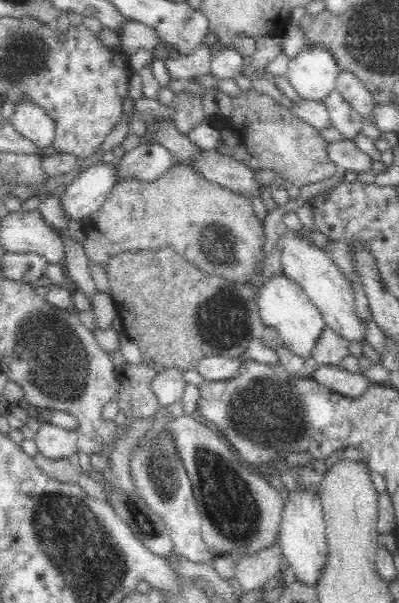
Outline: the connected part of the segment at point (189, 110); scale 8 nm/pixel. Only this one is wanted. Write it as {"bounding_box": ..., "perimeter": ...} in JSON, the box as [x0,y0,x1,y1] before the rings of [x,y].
{"bounding_box":[172,93,207,138],"perimeter":[[[189,93],[178,94],[178,101],[176,102],[175,114],[172,116],[175,129],[179,135],[188,138],[188,134],[207,120],[206,114],[203,112],[203,101],[197,95]]]}

